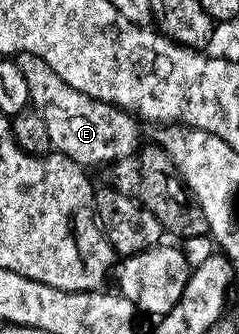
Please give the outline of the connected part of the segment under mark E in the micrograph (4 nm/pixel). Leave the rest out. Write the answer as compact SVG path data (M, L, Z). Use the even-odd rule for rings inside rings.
M32 53L19 54L16 62L20 65L20 73L24 73L24 78L28 81L30 106L40 113L40 117L44 117L50 146L57 154L67 155L83 167L93 169L101 163L113 165L139 150L138 124L140 123L129 111L77 92L54 73L46 61L33 56Z

